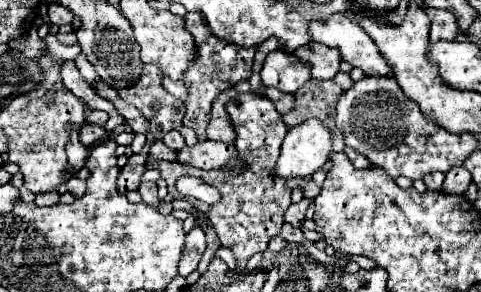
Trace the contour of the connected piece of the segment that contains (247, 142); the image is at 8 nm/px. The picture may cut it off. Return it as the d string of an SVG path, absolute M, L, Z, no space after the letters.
M240 93L234 101L226 105L226 111L234 123L234 129L238 133L236 137L236 149L240 159L250 163L250 169L238 177L230 177L226 171L200 171L192 165L184 163L170 163L170 161L148 161L148 169L158 169L162 173L162 179L168 183L168 193L174 195L176 181L180 177L198 177L204 183L216 187L222 195L222 199L216 205L208 205L206 217L210 225L214 227L216 235L220 237L220 243L228 249L232 249L236 263L240 269L246 269L248 259L254 253L264 253L270 239L280 235L280 229L284 225L284 213L290 207L292 191L286 185L284 177L276 177L272 169L276 167L282 139L288 133L288 125L280 121L280 113L276 113L276 107L266 97L258 97L256 93Z

